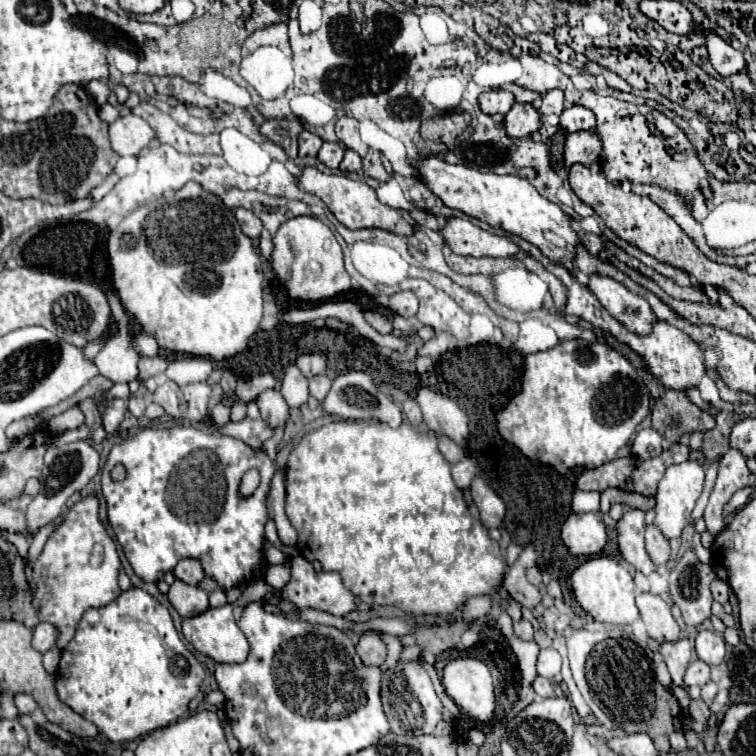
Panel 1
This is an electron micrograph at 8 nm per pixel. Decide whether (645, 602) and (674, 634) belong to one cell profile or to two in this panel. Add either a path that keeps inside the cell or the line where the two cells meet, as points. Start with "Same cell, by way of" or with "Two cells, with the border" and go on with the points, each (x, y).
Same cell, by way of (657, 619)

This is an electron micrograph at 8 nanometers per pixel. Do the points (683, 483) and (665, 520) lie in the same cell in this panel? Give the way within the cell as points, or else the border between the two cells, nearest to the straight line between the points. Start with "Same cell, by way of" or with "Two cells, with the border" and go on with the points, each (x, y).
Same cell, by way of (675, 504)

